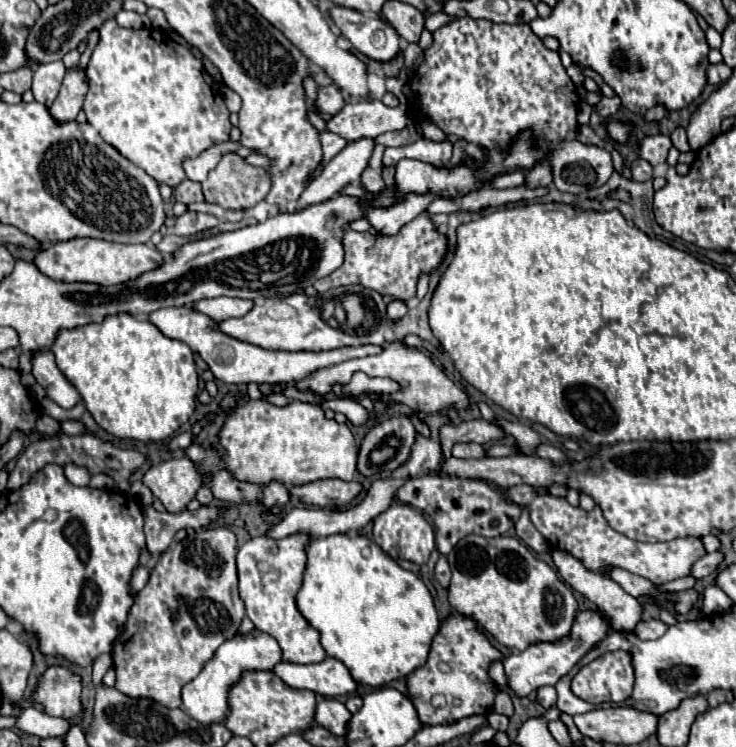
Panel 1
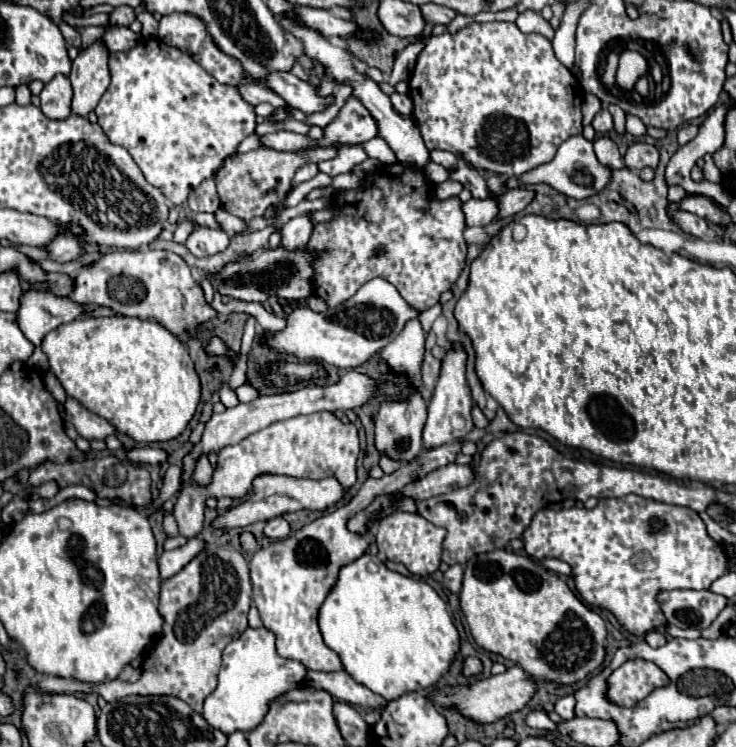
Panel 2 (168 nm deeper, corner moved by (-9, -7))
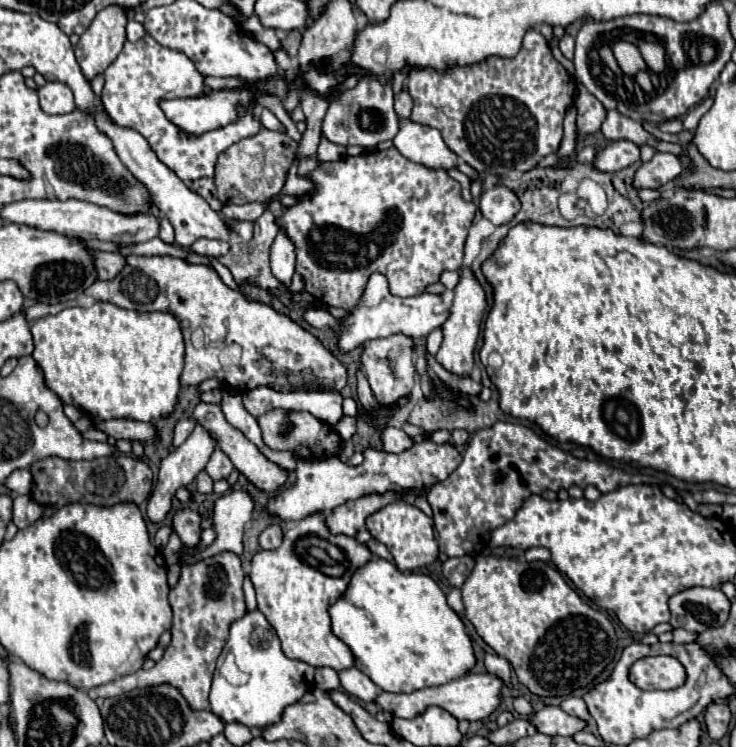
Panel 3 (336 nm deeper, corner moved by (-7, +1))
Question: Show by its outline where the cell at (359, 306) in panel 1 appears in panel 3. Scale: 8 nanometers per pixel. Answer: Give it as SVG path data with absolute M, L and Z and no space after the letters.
M372 274L360 304L352 310L350 316L340 318L344 322L344 330L340 332L338 346L340 350L350 352L368 340L386 338L392 334L404 334L414 340L426 338L432 330L440 328L448 318L448 312L442 312L442 314L434 312L434 306L440 302L442 302L442 296L436 296L436 294L420 294L420 296L410 296L410 298L392 296L388 290L386 278L382 274Z

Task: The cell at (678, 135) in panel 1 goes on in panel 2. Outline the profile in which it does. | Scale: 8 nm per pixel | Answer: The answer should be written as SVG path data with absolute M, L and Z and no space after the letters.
M686 124L686 126L682 126L680 132L678 132L678 144L680 146L688 144L696 134L698 134L698 124Z

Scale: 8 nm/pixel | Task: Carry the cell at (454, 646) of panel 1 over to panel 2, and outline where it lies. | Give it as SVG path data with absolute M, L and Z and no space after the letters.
M466 656L462 662L462 676L470 678L470 676L478 676L482 674L482 662L476 656Z

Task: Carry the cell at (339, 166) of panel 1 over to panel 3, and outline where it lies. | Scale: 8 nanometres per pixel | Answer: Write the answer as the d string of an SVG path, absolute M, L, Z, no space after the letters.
M280 230L272 248L270 248L270 262L272 262L272 274L278 278L280 284L290 286L294 276L294 264L296 264L296 252L292 242L286 238L286 234Z

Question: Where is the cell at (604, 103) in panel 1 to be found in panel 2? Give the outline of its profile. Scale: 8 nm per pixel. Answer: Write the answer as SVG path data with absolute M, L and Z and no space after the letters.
M602 108L602 110L596 114L596 118L592 120L592 126L594 126L594 130L596 130L598 134L606 134L608 130L612 130L612 128L614 128L614 122L612 122L610 112L608 112L606 108Z

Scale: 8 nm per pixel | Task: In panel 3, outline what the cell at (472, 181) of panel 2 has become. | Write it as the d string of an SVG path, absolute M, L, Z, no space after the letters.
M494 186L482 192L480 210L484 218L488 218L492 224L502 226L502 224L508 224L516 216L516 212L520 210L520 200L510 188Z

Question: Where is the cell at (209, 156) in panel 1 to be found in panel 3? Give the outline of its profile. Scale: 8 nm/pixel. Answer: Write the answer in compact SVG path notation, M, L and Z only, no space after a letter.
M362 78L356 88L344 92L328 106L326 118L322 122L322 134L336 144L350 146L358 144L364 148L376 148L384 140L392 140L400 130L398 116L394 112L392 82L380 84L376 78Z

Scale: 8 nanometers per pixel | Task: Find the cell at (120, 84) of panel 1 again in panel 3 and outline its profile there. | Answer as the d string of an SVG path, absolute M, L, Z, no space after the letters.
M148 34L138 42L126 42L118 58L106 68L106 84L104 84L104 108L110 118L126 128L140 132L158 158L174 170L174 174L182 180L198 180L202 176L214 176L214 164L220 152L228 146L236 144L242 138L254 136L260 130L260 120L248 108L240 108L240 118L226 128L218 128L206 132L204 136L188 136L180 132L172 122L166 120L164 112L160 110L160 100L166 98L184 98L184 96L202 96L206 90L204 76L194 68L192 60L180 52L170 48L162 48L156 40Z

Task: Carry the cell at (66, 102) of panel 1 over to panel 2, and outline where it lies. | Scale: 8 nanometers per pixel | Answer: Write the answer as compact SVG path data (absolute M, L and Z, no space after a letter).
M100 42L82 50L72 62L70 82L74 90L72 112L76 116L88 116L110 84L108 52Z

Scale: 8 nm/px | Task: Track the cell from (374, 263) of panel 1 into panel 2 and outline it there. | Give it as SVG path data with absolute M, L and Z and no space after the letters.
M398 162L390 166L378 166L376 172L366 178L360 192L342 192L336 198L336 208L340 214L334 222L314 226L308 248L324 250L320 262L314 264L316 294L324 298L330 308L334 308L354 296L356 290L368 280L384 278L396 286L400 296L414 310L426 310L434 306L440 294L452 288L466 264L466 240L462 236L466 224L460 206L462 202L458 198L444 202L434 200L430 194L430 182L424 178L422 170L408 168Z

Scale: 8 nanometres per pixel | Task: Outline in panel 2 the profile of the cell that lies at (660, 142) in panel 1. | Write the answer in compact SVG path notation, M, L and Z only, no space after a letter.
M632 144L624 156L624 164L628 170L642 170L642 168L656 168L660 162L660 150L652 144Z

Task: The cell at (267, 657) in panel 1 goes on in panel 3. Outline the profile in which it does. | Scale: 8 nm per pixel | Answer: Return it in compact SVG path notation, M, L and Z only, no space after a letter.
M260 610L248 612L230 626L226 648L234 656L238 668L248 672L248 682L242 686L232 686L226 678L220 678L222 682L212 682L210 708L224 722L240 722L248 728L272 726L276 720L280 720L288 704L300 700L314 686L316 670L306 662L286 658L280 648L280 638Z

